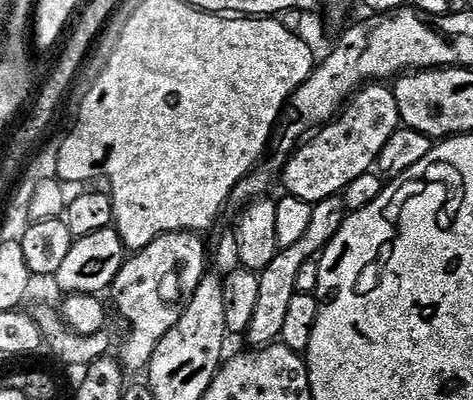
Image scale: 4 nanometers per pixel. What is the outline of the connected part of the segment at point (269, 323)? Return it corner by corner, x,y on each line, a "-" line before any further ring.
341,196
329,197
323,201
317,202
312,211
312,220
308,227
304,239
300,243
292,243
292,247
279,249
276,259
268,263
258,273
258,282
260,283
260,295
256,299
256,312
252,314
252,323
245,331
245,340
251,341
251,346
261,347
263,345
275,344
282,336
284,327
284,318
288,315
288,303
292,303
296,289
296,275
299,274
300,267
304,263
315,260
326,248
336,231
345,223
348,216
348,210
345,200

